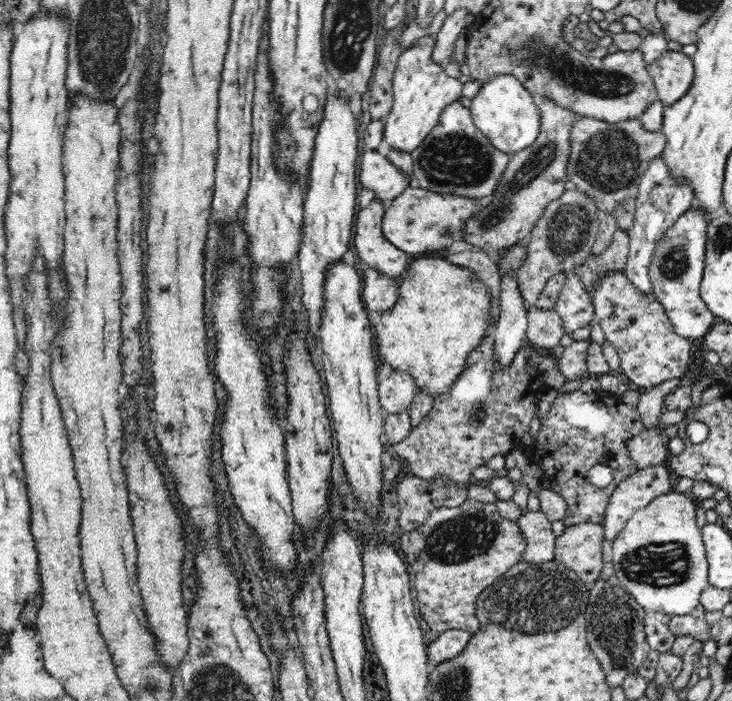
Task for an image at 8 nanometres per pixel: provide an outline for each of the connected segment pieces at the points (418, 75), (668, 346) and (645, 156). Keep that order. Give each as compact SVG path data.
M426 35L412 47L404 49L397 60L396 72L393 76L394 102L390 114L384 123L384 140L390 149L412 153L432 133L439 118L450 104L460 100L463 89L460 79L450 78L445 68L432 60L435 35Z
M610 270L608 274L600 276L592 297L596 318L605 338L618 351L621 366L619 372L624 372L641 391L658 386L666 380L682 377L689 363L693 363L696 342L676 334L663 305L653 294L640 292L622 270Z
M584 117L576 119L572 123L570 156L566 167L568 185L590 196L601 214L614 216L619 228L627 231L636 212L640 177L648 170L652 158L662 154L665 142L661 130L648 133L639 119L617 123Z

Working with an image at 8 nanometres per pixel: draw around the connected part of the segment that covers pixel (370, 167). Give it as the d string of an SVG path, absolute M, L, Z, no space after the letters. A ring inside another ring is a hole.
M378 150L365 151L361 161L358 182L364 190L372 190L378 201L389 203L410 186L409 176L379 154Z

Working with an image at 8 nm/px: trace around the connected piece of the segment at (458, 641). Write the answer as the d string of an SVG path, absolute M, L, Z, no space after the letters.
M448 630L439 634L435 640L426 646L426 657L429 666L450 660L463 652L467 640L472 636L468 631Z

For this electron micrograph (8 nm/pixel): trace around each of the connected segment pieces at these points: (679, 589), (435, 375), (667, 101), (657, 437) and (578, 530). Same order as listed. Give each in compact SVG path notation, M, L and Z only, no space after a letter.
M674 490L656 496L648 506L636 511L626 521L622 532L613 540L612 564L616 577L632 594L645 611L662 612L664 615L685 616L701 604L700 597L710 586L708 579L708 559L702 540L701 529L696 525L696 507L699 501L689 493L676 493Z
M414 257L402 275L398 294L396 304L374 319L377 358L381 364L389 364L391 370L411 374L417 389L424 388L427 394L437 397L450 390L464 370L470 352L482 344L482 339L491 335L488 332L492 328L489 290L473 278L467 268L450 264L446 258Z
M666 51L654 63L647 64L648 73L653 79L658 100L665 106L672 106L694 82L694 64L692 59L679 51Z
M643 427L638 434L629 439L628 452L637 469L663 464L670 457L669 439L663 433L663 427Z
M582 523L566 527L560 536L556 536L556 552L553 560L560 563L562 567L570 568L582 583L589 587L593 586L601 576L603 565L602 561L602 541L604 538L604 527L600 524Z

